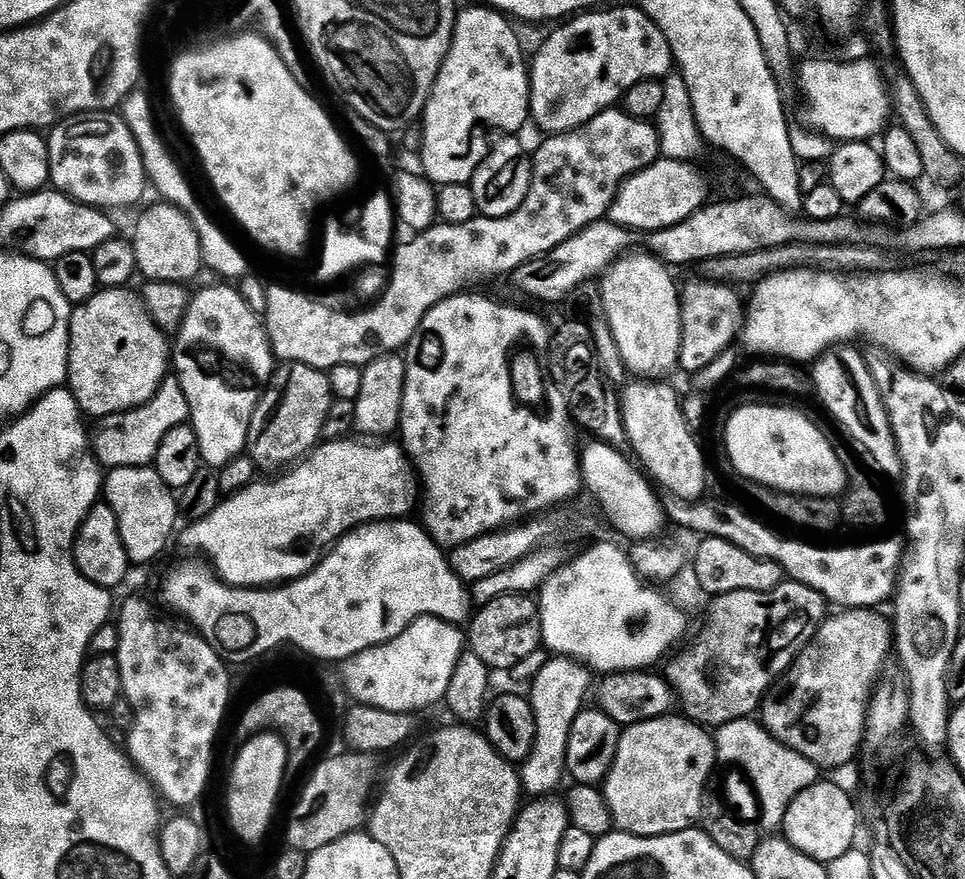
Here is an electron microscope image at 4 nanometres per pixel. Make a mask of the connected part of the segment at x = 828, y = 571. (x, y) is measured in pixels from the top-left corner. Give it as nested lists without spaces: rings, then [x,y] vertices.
[[[699,498],[689,502],[669,499],[666,504],[667,519],[700,538],[722,538],[746,550],[746,554],[754,554],[754,558],[774,561],[785,577],[820,592],[829,605],[840,604],[836,606],[844,610],[875,609],[880,606],[876,604],[883,600],[888,602],[893,599],[902,557],[902,545],[898,541],[876,540],[873,544],[848,544],[845,548],[819,548],[804,540],[787,540],[784,536],[775,536],[762,521],[755,520],[746,509],[728,500],[707,500]]]

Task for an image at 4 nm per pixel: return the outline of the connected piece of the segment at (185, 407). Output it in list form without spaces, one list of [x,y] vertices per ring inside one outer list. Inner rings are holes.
[[[169,374],[145,404],[129,412],[110,414],[99,421],[100,429],[94,432],[96,457],[108,470],[122,466],[151,465],[158,454],[158,446],[162,446],[162,438],[166,438],[172,428],[188,424],[189,414],[190,406],[186,402],[186,394],[182,394],[180,381],[175,375]]]

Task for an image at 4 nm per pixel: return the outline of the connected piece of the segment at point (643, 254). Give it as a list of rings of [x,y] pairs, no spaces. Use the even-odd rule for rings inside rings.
[[[647,250],[629,251],[613,261],[602,274],[598,287],[604,303],[605,316],[608,319],[614,340],[618,344],[622,362],[627,371],[636,378],[664,378],[668,371],[679,365],[680,338],[682,324],[680,322],[681,289],[672,277],[673,269],[653,256]]]

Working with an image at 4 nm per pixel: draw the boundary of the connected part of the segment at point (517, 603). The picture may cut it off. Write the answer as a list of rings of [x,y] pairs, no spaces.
[[[525,594],[498,596],[488,603],[481,603],[467,625],[466,644],[490,670],[514,667],[536,647],[541,647],[540,609],[537,601]]]

